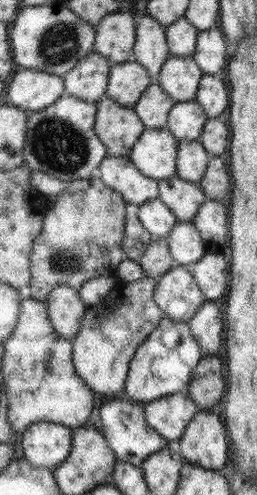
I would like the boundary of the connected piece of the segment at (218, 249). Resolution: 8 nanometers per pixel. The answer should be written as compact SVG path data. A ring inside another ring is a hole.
M208 200L202 204L202 207L199 207L199 211L195 213L191 222L198 229L205 243L207 254L221 254L231 259L225 238L229 231L227 216L227 208L223 204Z

